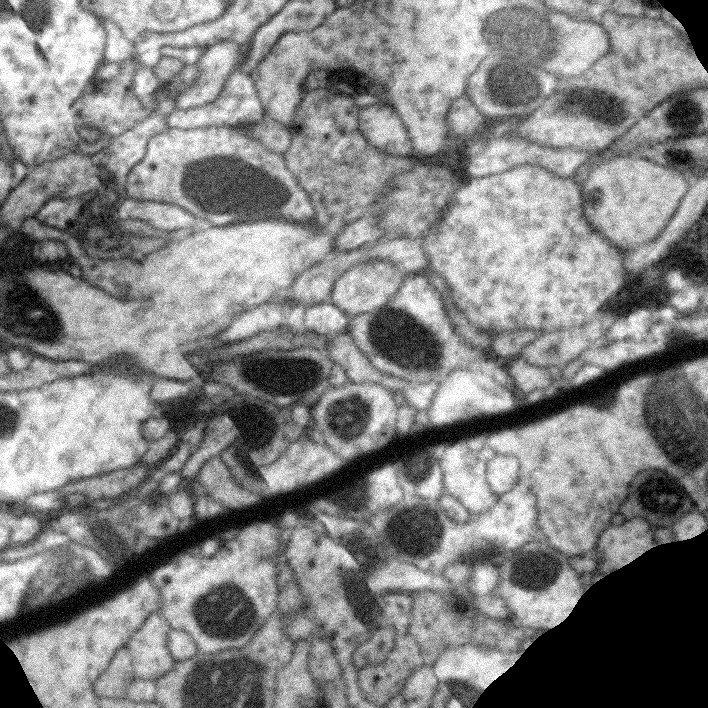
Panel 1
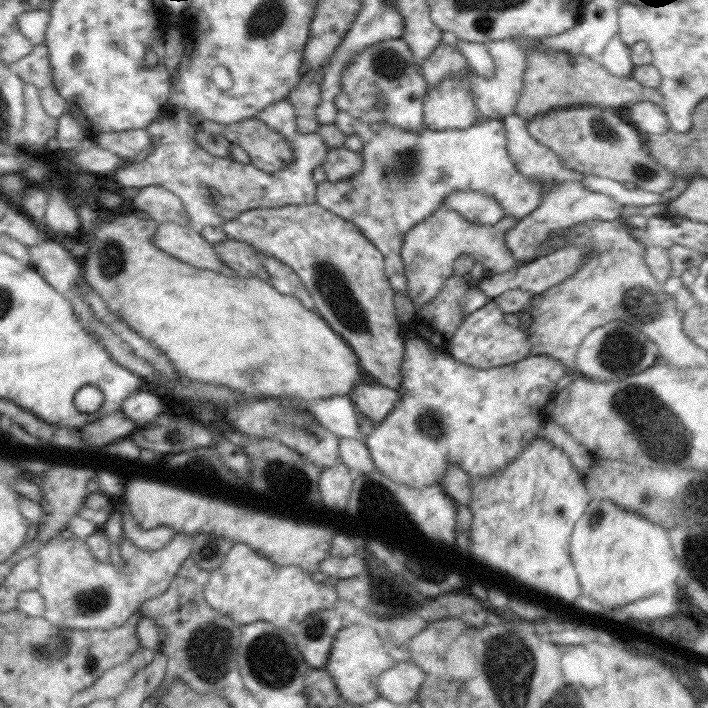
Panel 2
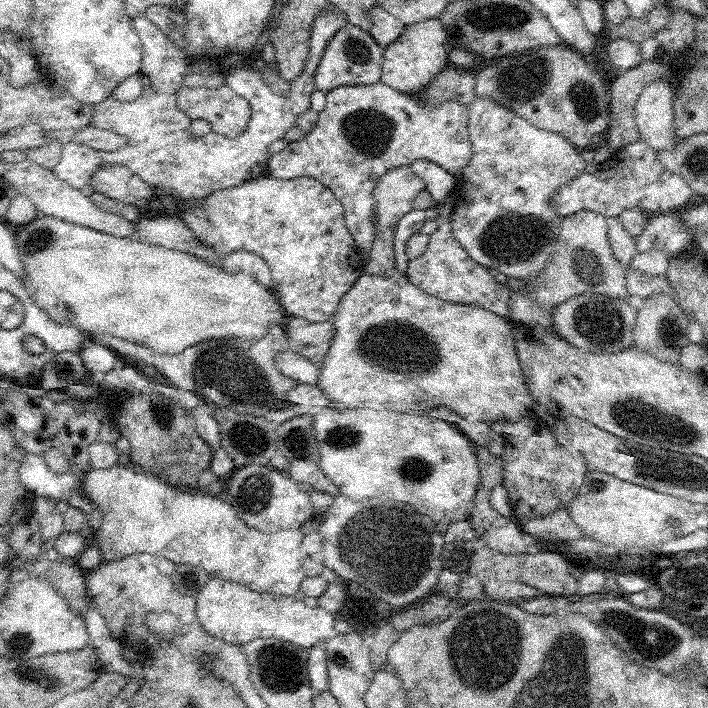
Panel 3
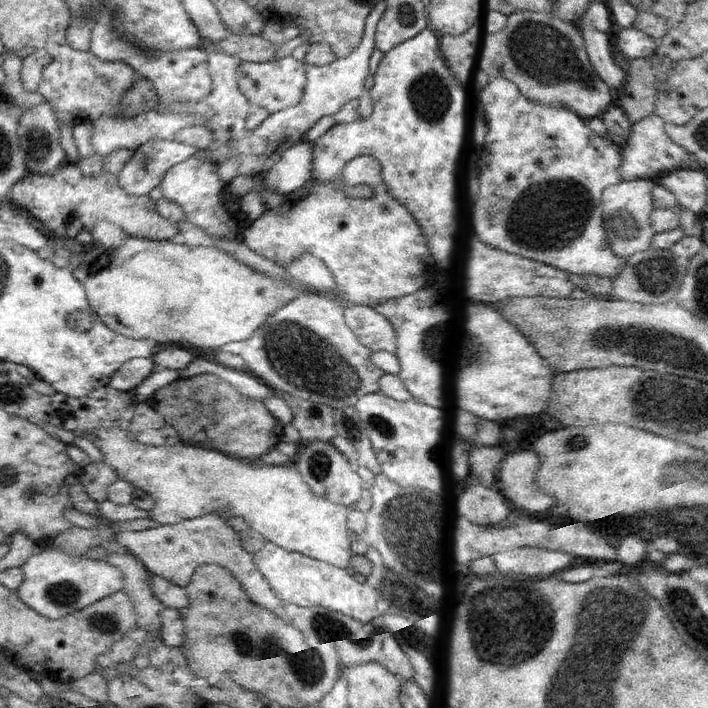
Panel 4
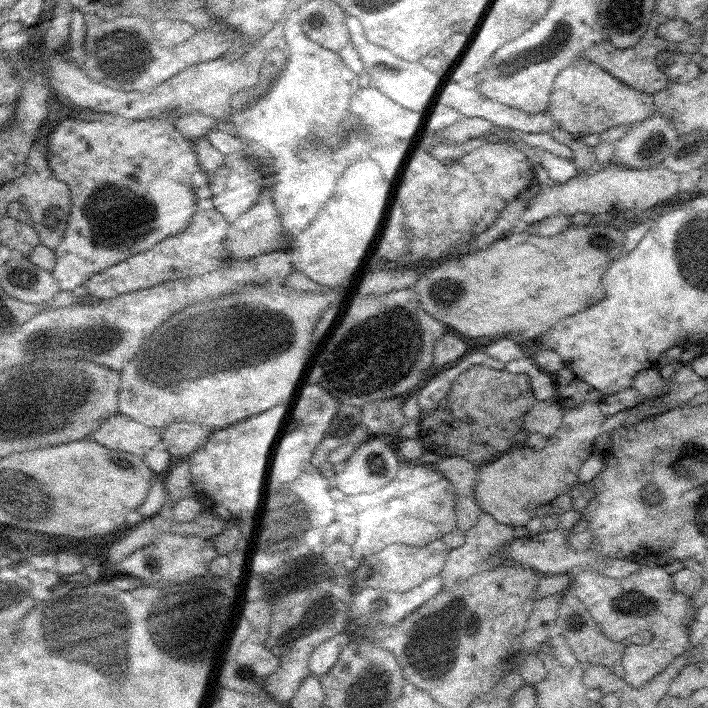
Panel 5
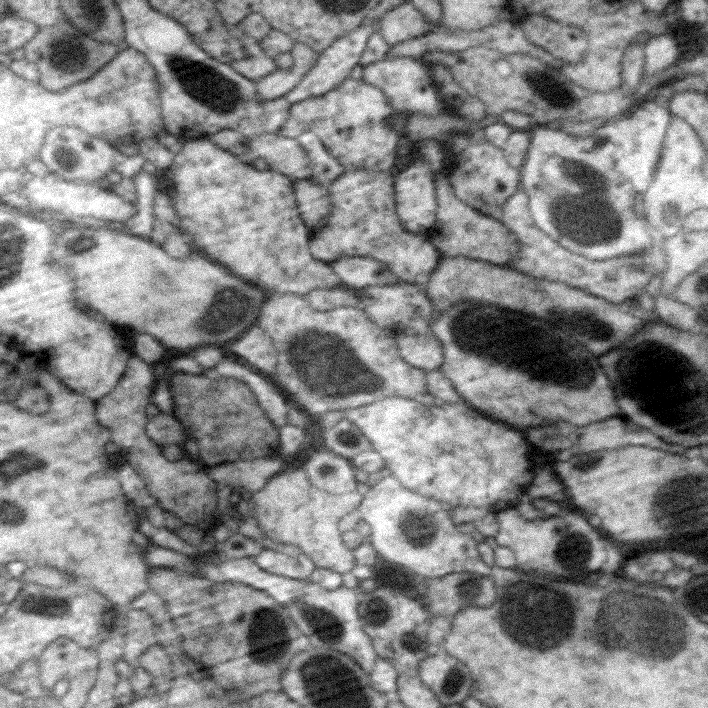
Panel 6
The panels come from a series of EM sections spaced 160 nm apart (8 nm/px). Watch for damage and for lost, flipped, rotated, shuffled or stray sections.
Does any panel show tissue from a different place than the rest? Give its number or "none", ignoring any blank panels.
none

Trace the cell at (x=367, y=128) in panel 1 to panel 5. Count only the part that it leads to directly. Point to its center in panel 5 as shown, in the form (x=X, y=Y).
(x=198, y=250)

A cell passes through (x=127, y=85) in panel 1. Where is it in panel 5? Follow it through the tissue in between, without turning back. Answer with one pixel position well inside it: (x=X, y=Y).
(x=524, y=2)

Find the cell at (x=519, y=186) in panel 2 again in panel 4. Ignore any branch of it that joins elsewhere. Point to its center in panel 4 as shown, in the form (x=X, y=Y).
(x=420, y=115)

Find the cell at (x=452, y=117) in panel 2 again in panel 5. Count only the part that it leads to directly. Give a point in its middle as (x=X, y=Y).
(x=257, y=8)

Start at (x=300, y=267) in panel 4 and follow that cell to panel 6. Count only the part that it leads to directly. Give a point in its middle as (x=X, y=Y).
(x=356, y=273)

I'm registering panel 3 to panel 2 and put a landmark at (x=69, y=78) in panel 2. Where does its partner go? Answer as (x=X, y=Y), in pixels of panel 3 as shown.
(x=33, y=58)

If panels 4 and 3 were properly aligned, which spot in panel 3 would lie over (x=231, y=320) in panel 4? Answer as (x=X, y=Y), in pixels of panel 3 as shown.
(x=167, y=329)

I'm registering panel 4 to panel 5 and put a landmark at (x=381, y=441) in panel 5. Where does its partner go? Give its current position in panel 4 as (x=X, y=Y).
(x=321, y=445)

